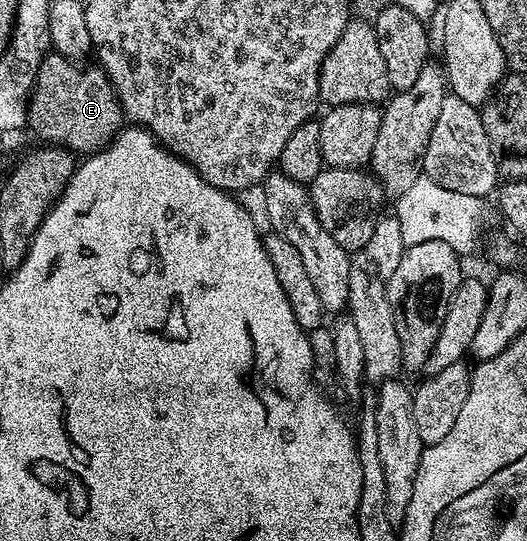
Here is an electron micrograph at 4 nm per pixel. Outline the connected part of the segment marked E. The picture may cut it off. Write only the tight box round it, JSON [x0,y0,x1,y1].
[27,54,126,154]

